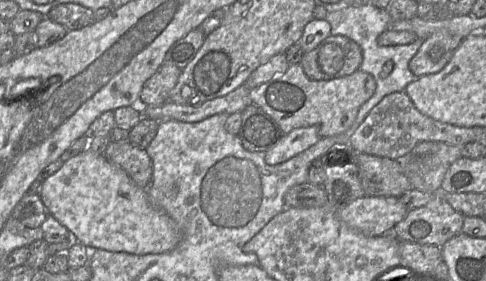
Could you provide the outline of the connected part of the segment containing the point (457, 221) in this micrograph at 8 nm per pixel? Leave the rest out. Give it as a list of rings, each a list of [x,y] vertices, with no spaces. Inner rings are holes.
[[[440,194],[425,206],[410,209],[406,217],[393,228],[393,235],[400,241],[442,247],[448,240],[462,232],[464,215],[456,211]]]

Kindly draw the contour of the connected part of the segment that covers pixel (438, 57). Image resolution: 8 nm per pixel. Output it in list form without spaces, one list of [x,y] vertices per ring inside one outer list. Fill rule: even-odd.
[[[434,33],[423,39],[418,52],[410,60],[410,70],[416,77],[439,72],[450,61],[462,40],[449,33]]]

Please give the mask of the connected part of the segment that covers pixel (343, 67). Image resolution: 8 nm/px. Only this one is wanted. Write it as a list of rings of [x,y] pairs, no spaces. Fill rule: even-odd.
[[[330,35],[314,49],[305,52],[301,66],[312,80],[332,80],[347,76],[360,69],[362,49],[344,35]]]

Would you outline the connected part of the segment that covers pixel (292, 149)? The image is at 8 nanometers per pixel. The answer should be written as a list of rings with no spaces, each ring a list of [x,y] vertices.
[[[316,126],[293,129],[283,134],[278,142],[265,152],[265,161],[269,165],[285,162],[314,145],[320,138],[319,129]]]

